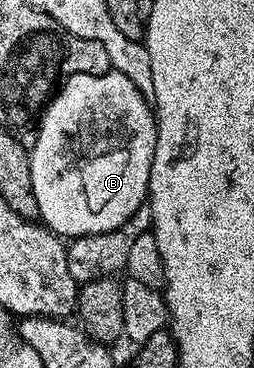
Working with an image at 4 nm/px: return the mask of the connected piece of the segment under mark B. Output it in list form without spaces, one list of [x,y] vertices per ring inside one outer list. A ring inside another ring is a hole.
[[[111,70],[99,76],[69,76],[41,113],[37,130],[36,142],[29,149],[32,194],[36,194],[41,223],[57,236],[73,238],[116,230],[147,203],[158,122],[151,101],[124,74]]]

